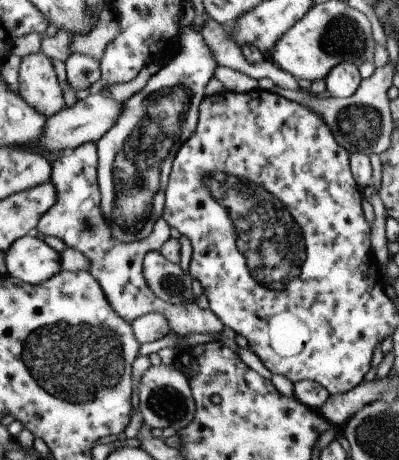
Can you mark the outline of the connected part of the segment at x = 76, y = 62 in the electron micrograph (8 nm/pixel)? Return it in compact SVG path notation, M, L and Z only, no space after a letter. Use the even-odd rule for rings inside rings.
M73 53L66 60L68 83L74 90L87 90L102 78L101 61L81 53Z

